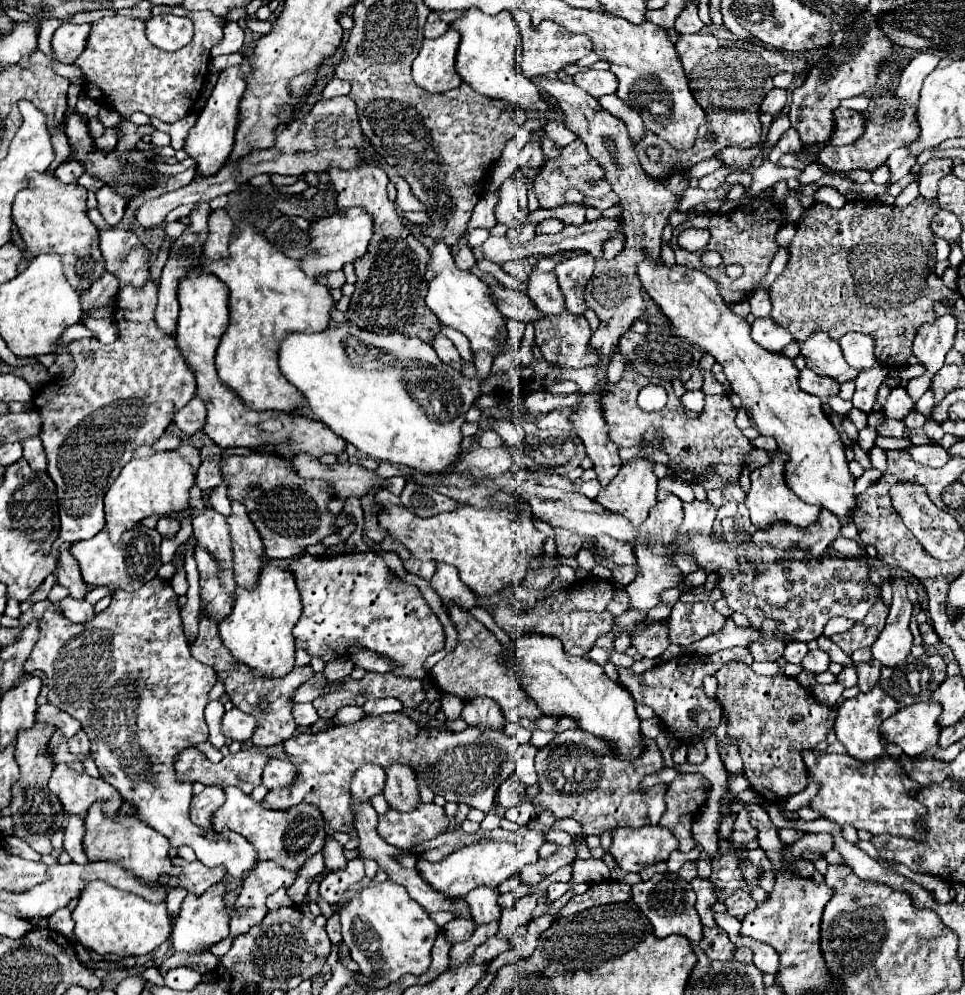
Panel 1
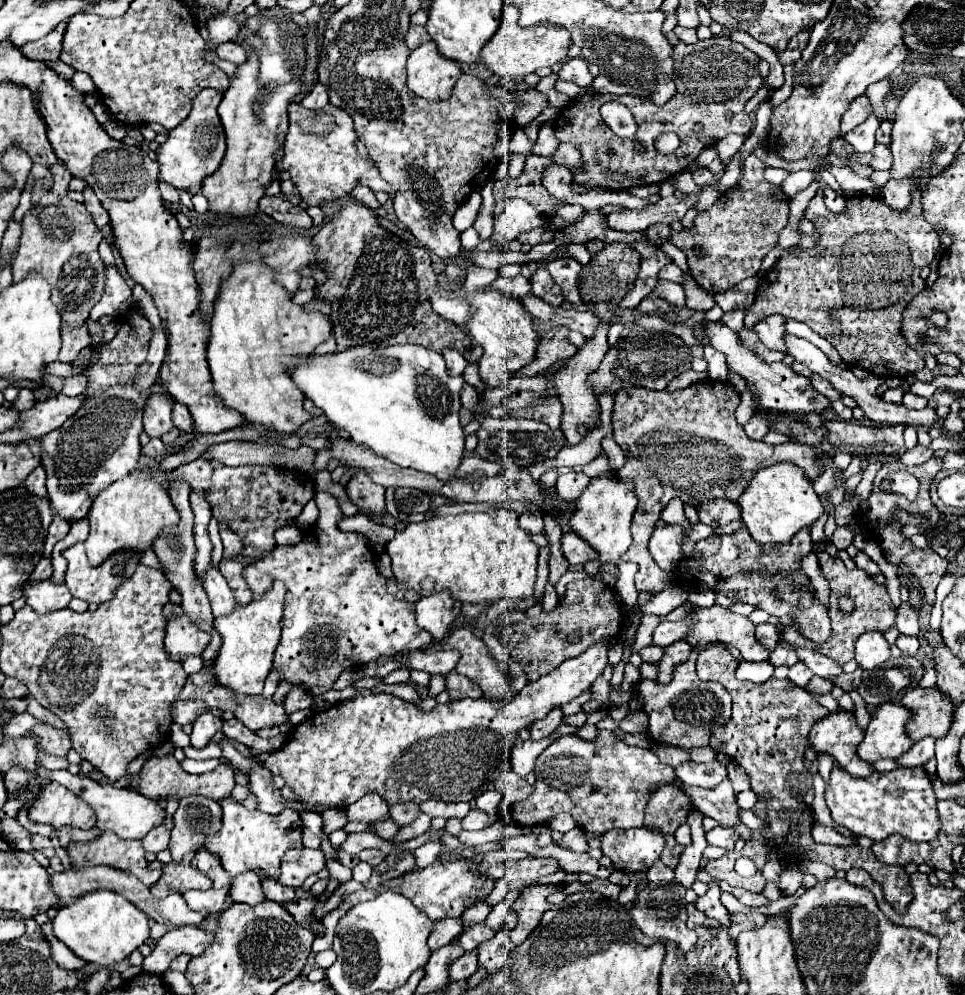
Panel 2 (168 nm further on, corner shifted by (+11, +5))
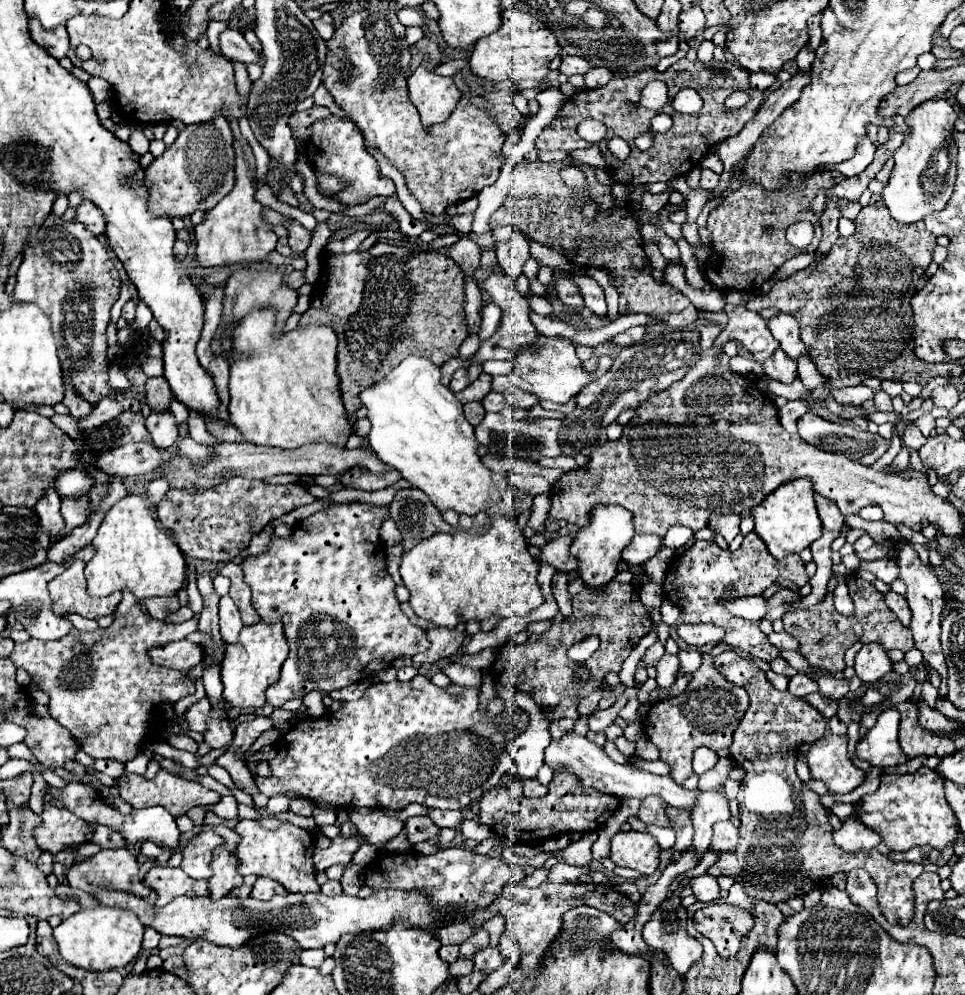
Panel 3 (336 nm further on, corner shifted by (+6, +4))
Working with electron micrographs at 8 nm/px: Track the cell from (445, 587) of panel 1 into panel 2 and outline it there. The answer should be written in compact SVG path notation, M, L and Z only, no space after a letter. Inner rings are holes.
M435 592L431 596L419 598L419 602L415 604L417 624L429 630L435 642L441 642L445 638L459 612L461 612L461 602L455 600L451 592Z

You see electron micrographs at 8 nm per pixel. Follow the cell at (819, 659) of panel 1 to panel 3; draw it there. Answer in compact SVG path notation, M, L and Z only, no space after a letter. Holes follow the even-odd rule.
M796 673L792 679L790 679L790 685L788 685L788 691L794 695L794 697L806 697L810 693L814 693L818 689L816 681L814 679L808 679L808 675L804 673Z

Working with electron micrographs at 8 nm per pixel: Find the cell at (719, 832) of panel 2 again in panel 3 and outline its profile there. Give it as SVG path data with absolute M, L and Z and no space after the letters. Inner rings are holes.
M716 823L714 825L714 835L712 835L712 849L714 851L734 851L738 843L738 829L730 823Z

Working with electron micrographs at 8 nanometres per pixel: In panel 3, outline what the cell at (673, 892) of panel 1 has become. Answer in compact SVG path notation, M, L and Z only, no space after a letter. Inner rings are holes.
M674 897L674 899L666 899L658 911L652 915L652 919L644 925L644 931L642 931L642 937L644 937L644 943L648 947L652 947L654 951L660 951L668 957L668 963L670 967L678 973L678 975L686 975L688 969L702 957L702 945L688 935L686 931L686 909L682 909L680 905L680 899Z

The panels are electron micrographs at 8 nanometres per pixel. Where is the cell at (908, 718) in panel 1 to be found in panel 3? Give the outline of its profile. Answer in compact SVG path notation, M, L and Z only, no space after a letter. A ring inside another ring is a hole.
M898 709L882 711L876 719L876 725L858 743L856 747L858 759L864 759L874 767L894 767L906 763L908 757L902 753L898 745L898 725L900 725Z

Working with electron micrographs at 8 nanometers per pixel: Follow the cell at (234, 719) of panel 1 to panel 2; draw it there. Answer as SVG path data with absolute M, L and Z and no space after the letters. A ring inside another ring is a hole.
M201 714L195 724L193 724L193 732L191 732L191 744L193 748L203 748L209 744L209 740L215 736L215 732L219 732L223 728L223 720L213 716L213 714Z

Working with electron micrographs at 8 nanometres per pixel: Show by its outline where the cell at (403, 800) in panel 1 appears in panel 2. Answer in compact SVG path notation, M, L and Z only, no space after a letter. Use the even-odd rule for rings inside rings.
M407 802L407 804L391 804L389 806L389 814L391 814L391 820L397 824L397 826L407 826L415 820L415 816L419 814L419 806L415 802Z

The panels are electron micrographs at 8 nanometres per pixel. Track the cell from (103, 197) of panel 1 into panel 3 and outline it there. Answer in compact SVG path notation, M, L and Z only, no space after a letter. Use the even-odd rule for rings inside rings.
M82 201L76 209L76 217L74 217L78 223L82 223L84 227L88 227L88 231L96 237L100 237L104 233L104 215L100 213L100 209L90 203L90 201Z

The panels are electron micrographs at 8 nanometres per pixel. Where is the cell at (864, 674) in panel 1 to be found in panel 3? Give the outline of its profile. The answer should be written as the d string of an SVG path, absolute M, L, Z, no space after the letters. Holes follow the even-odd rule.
M828 675L818 679L818 687L820 687L820 693L830 699L839 699L849 691L849 684L846 680L834 679Z

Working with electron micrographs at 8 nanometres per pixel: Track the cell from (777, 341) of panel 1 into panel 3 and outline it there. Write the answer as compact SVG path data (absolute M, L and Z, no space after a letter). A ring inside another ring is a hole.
M778 349L778 351L764 363L764 373L766 373L768 379L780 381L780 383L792 383L792 381L798 377L794 361L792 361L782 349Z

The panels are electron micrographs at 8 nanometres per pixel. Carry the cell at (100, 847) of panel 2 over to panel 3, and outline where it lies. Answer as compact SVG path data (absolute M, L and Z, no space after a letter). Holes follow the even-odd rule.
M102 849L100 853L92 855L90 859L82 861L82 863L74 863L70 867L70 871L66 873L66 879L68 879L70 887L78 887L78 889L82 889L86 893L92 893L92 889L98 889L98 887L104 887L104 889L110 887L110 889L116 889L116 891L132 893L136 897L144 897L150 905L156 901L156 893L152 889L148 889L140 881L140 877L138 877L138 861L136 861L136 857L132 855L130 849Z

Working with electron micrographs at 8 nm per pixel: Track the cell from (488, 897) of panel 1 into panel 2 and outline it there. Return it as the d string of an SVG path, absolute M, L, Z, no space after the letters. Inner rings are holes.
M479 922L479 924L471 924L467 926L467 930L459 936L459 944L463 946L465 952L471 952L475 950L481 942L489 940L495 932L485 924L485 922Z

